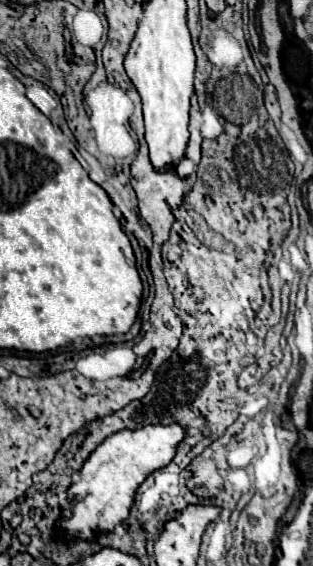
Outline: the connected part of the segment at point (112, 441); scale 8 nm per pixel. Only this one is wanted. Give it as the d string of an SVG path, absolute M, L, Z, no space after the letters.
M179 422L173 424L149 424L137 430L121 430L109 436L83 464L77 482L69 488L69 508L63 510L59 528L69 536L93 540L93 532L109 532L115 524L129 516L133 496L149 474L167 466L177 452L177 446L185 438L185 428Z

